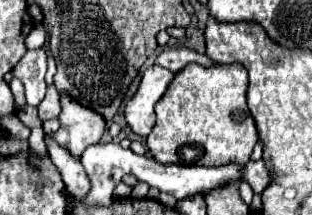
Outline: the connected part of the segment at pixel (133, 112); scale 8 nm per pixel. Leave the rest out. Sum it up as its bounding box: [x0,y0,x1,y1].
[125,66,175,136]

